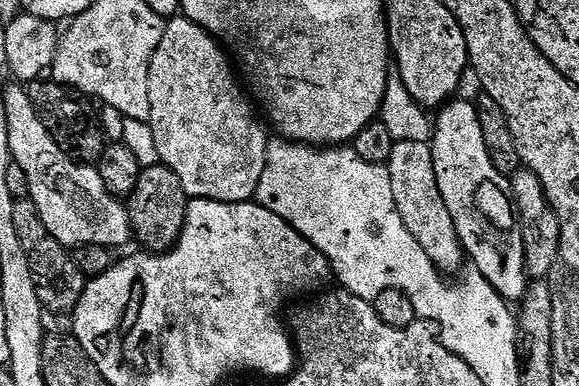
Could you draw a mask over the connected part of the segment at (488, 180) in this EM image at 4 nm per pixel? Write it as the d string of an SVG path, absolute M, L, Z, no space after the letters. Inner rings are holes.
M454 98L437 113L433 121L432 147L434 169L440 194L452 222L456 226L463 253L474 265L473 271L492 285L507 302L521 301L528 277L524 262L524 242L518 229L518 217L510 198L510 181L492 166L492 158L484 146L484 130L480 130L477 107Z

